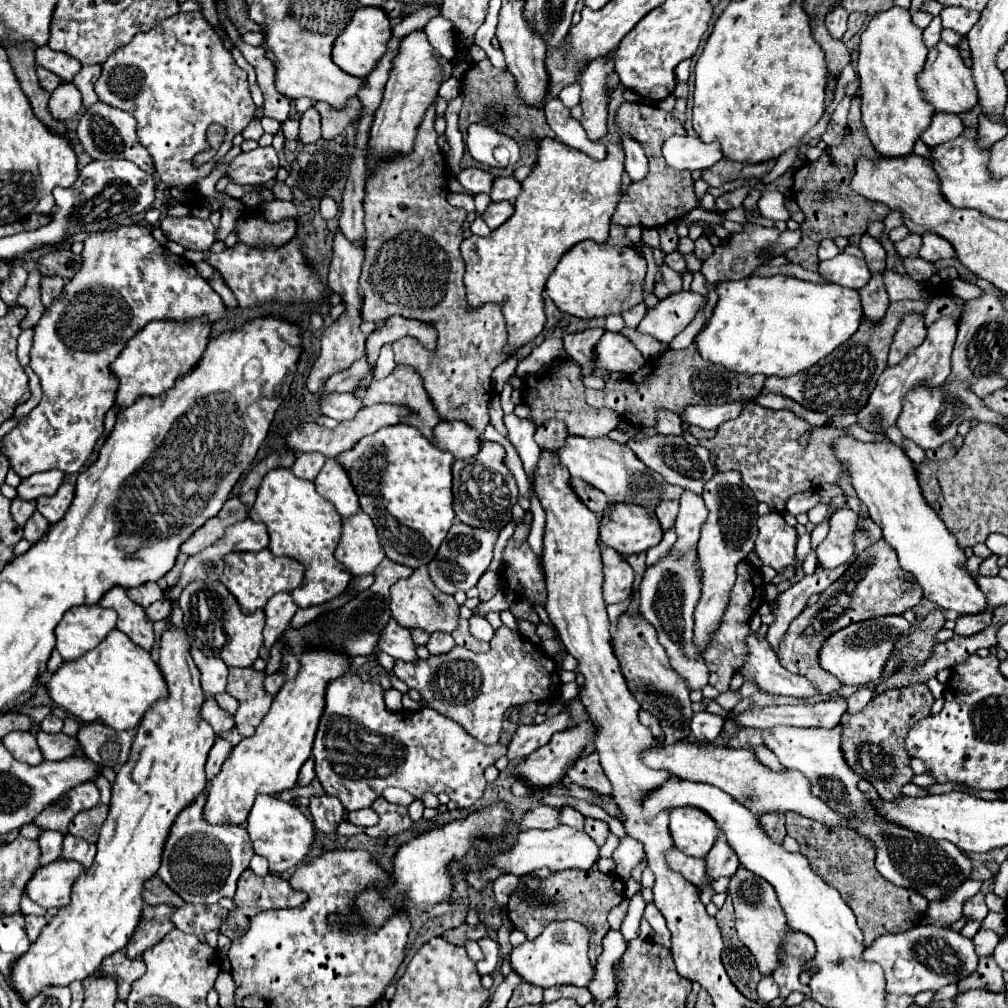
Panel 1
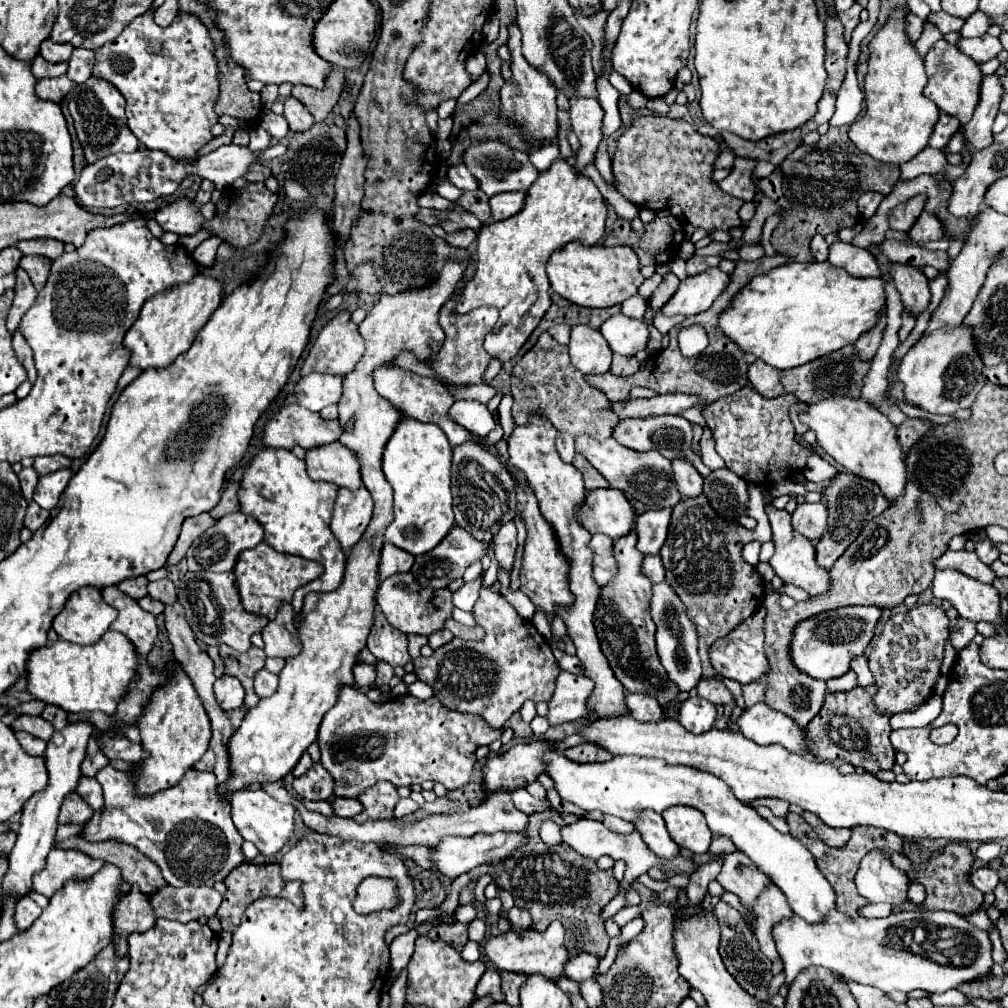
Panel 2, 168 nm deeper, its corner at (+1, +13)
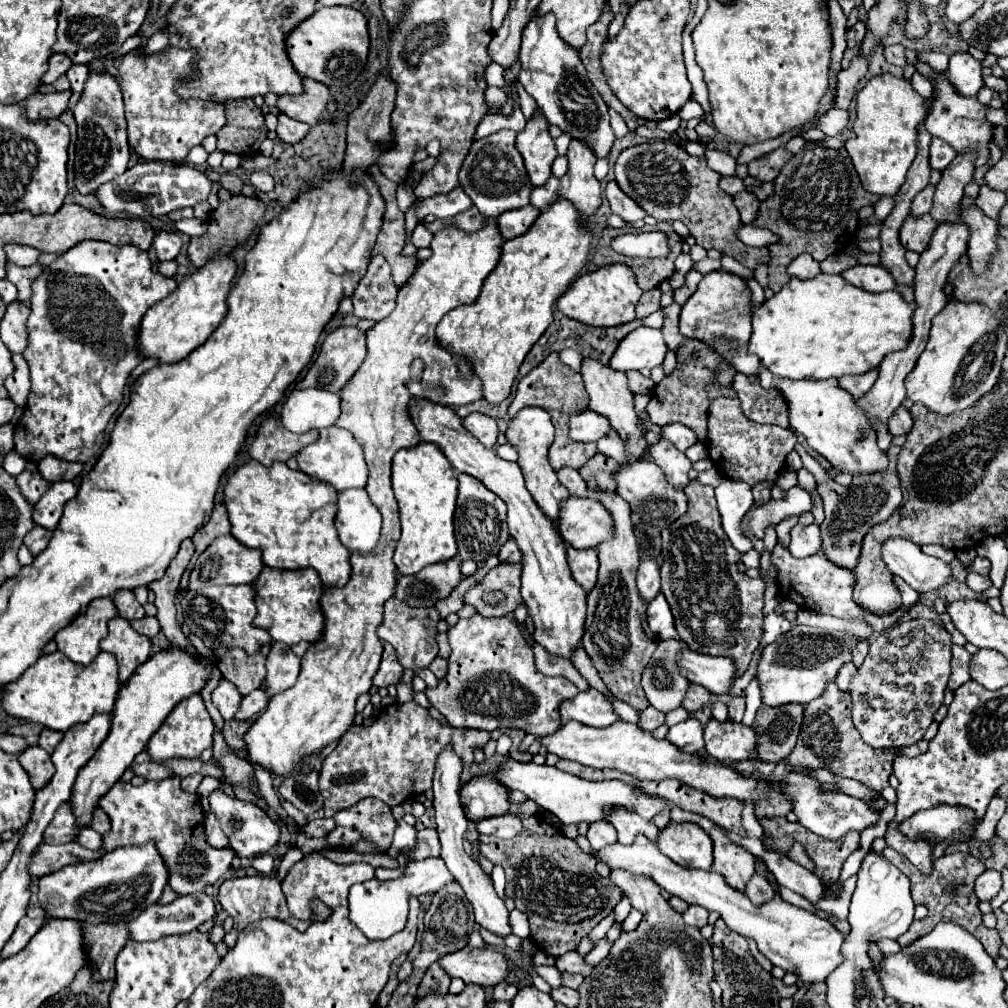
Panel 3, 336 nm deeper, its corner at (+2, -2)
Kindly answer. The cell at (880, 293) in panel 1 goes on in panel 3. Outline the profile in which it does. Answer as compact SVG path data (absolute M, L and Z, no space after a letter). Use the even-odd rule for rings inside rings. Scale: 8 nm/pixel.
M871 370L867 374L861 374L861 376L841 376L839 378L839 384L841 388L845 388L855 400L859 400L865 392L871 390L871 386L875 384L877 380L877 370Z

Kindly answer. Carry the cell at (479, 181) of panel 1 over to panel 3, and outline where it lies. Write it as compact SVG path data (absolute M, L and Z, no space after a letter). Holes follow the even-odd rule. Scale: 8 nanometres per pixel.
M455 188L451 194L439 194L433 198L423 198L423 200L415 200L413 208L417 214L417 222L423 222L423 218L427 214L435 214L437 218L451 218L459 212L465 212L467 208L471 208L471 198L461 190Z

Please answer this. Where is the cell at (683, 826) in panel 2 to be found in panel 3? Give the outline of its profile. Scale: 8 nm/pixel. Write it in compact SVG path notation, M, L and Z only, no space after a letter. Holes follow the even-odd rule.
M693 822L667 824L659 834L659 850L683 868L711 870L713 866L711 838Z

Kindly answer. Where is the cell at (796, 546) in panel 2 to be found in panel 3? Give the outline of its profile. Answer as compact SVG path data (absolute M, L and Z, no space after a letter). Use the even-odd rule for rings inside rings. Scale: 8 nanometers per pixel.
M777 544L773 554L771 554L771 560L779 568L779 590L781 590L781 596L783 598L791 598L801 608L815 610L815 612L821 612L821 614L831 614L831 616L837 616L837 618L859 616L859 618L865 618L877 632L883 632L885 628L893 626L907 612L905 606L897 608L891 614L881 614L881 616L873 614L869 610L863 610L853 600L853 588L855 588L853 570L845 570L845 568L841 568L837 564L831 564L831 560L827 560L827 556L823 552L817 552L817 554L809 556L809 558L799 560L799 558L793 558L787 552L787 548Z

